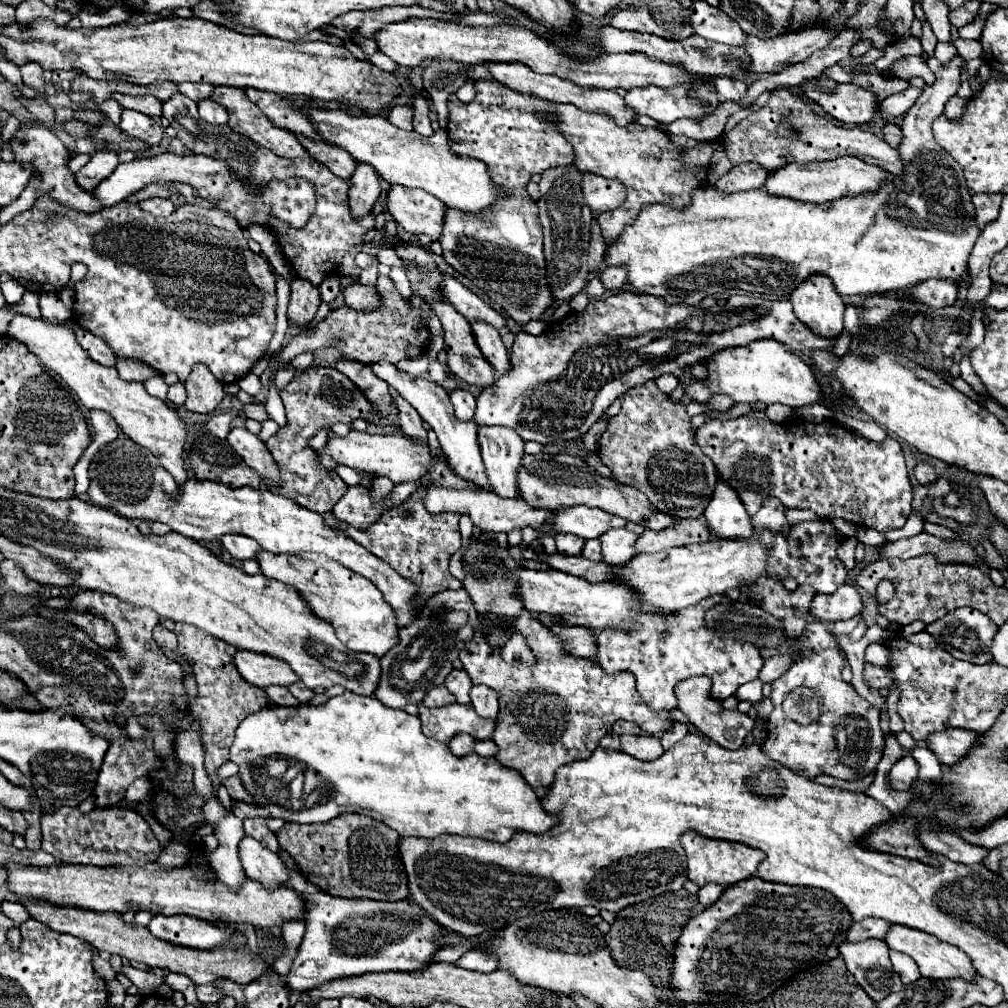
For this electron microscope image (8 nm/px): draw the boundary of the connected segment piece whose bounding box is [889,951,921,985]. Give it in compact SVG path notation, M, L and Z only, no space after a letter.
M889 951L889 957L891 957L893 969L899 973L903 985L915 983L921 977L917 971L917 963L913 963L913 959L909 955L901 955L899 951Z

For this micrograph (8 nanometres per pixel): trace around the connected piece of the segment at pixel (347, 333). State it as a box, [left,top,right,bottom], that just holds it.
[269,277,431,367]

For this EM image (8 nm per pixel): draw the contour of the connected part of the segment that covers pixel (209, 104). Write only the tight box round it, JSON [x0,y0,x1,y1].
[199,99,227,125]

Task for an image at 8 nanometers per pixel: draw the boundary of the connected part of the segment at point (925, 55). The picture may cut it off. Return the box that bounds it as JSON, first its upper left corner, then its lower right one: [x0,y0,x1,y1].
[921,21,937,63]

